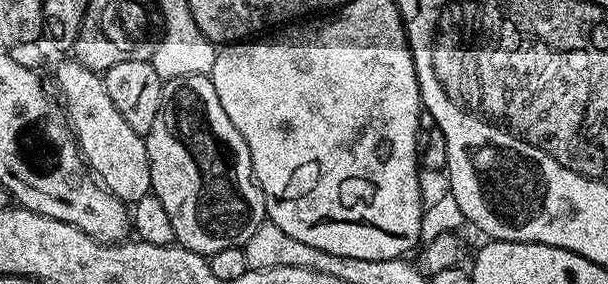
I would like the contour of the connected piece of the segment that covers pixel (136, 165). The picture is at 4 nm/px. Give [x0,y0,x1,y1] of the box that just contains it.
[55,60,151,204]

